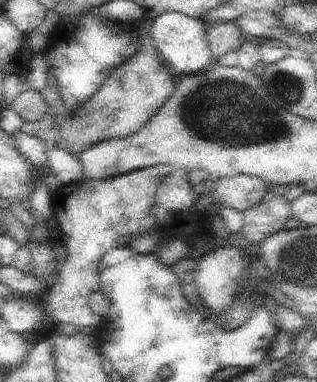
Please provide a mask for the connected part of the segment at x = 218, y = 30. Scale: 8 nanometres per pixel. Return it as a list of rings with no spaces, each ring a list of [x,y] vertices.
[[[236,21],[217,22],[208,26],[208,45],[216,62],[230,52],[237,52],[245,39],[248,38]]]

